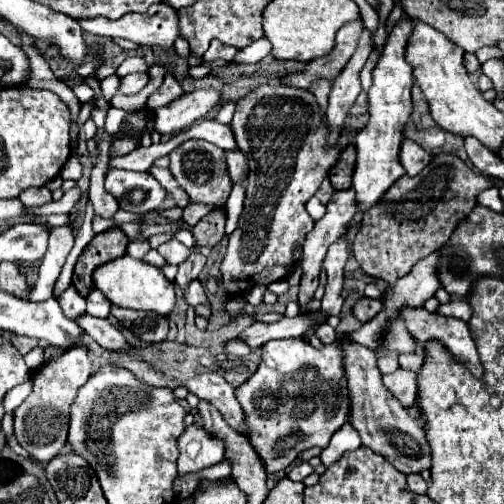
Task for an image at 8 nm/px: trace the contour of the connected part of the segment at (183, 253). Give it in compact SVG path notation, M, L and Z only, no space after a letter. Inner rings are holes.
M170 239L168 243L158 247L158 253L170 263L170 265L180 265L182 261L186 261L190 257L190 249L184 247L178 239Z

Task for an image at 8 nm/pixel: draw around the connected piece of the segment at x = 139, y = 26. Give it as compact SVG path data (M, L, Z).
M156 3L152 5L148 11L144 13L128 13L116 21L106 19L106 17L94 17L94 19L78 19L82 31L94 33L94 35L102 35L102 37L122 37L122 39L130 39L136 45L160 45L164 49L172 47L176 37L180 35L178 31L178 13L172 11L172 7L168 3Z

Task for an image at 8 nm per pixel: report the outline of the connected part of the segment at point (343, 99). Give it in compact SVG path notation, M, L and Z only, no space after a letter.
M362 25L362 33L360 33L360 39L358 39L358 49L354 51L354 55L350 57L350 61L346 63L344 71L334 81L334 87L330 91L330 99L328 99L330 103L328 103L326 119L328 119L328 125L330 125L332 141L336 141L340 137L340 129L344 127L344 117L346 117L348 109L354 105L358 93L362 91L360 71L362 71L366 59L370 57L370 53L372 53L372 35Z

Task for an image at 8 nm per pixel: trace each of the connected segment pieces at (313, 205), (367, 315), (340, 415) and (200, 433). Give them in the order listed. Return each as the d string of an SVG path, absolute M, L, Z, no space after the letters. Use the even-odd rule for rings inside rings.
M312 197L312 199L306 203L306 209L308 209L308 213L310 213L310 217L312 217L314 221L318 221L318 219L324 215L324 211L326 211L326 207L324 207L316 197Z
M362 297L360 301L356 301L352 313L354 313L354 317L356 317L360 323L366 323L366 321L374 319L380 311L382 311L382 301L380 301L380 299Z
M304 337L268 341L262 347L262 359L256 373L234 389L236 399L244 409L244 423L248 427L248 441L264 463L266 473L280 473L286 469L304 449L326 447L330 437L348 421L348 381L344 371L344 341L338 339L332 347L312 347Z
M190 425L178 437L178 473L196 473L200 469L212 467L224 459L224 443L214 439L198 425Z

